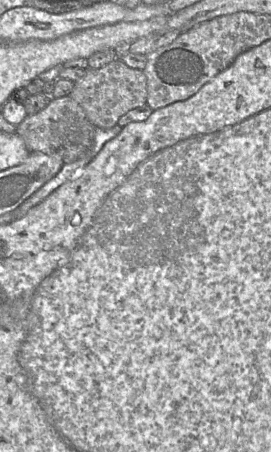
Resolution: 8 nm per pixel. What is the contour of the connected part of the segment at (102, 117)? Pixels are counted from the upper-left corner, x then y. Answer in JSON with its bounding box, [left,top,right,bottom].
[69,58,147,129]

